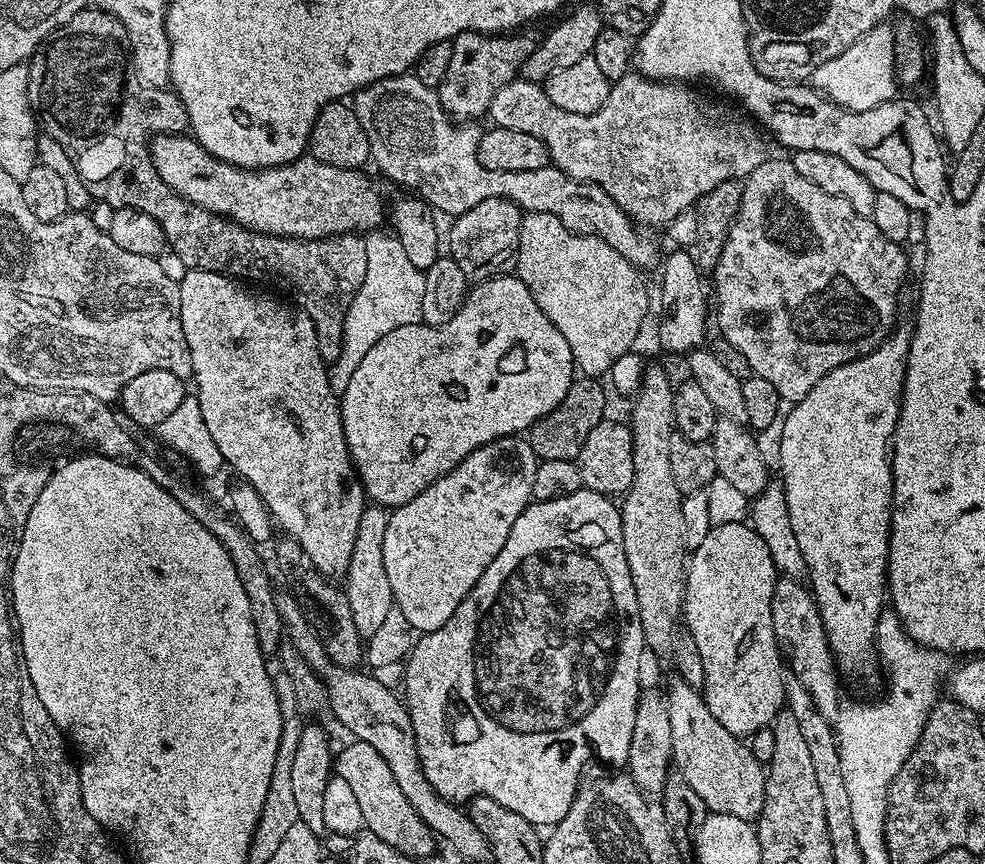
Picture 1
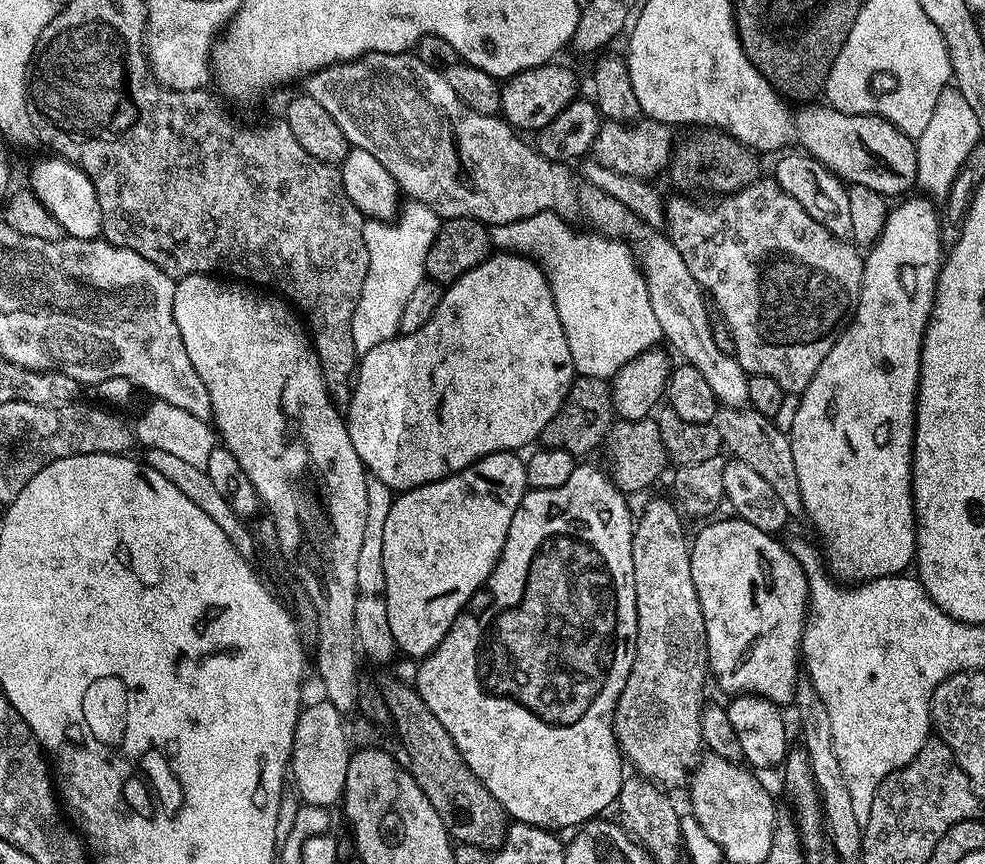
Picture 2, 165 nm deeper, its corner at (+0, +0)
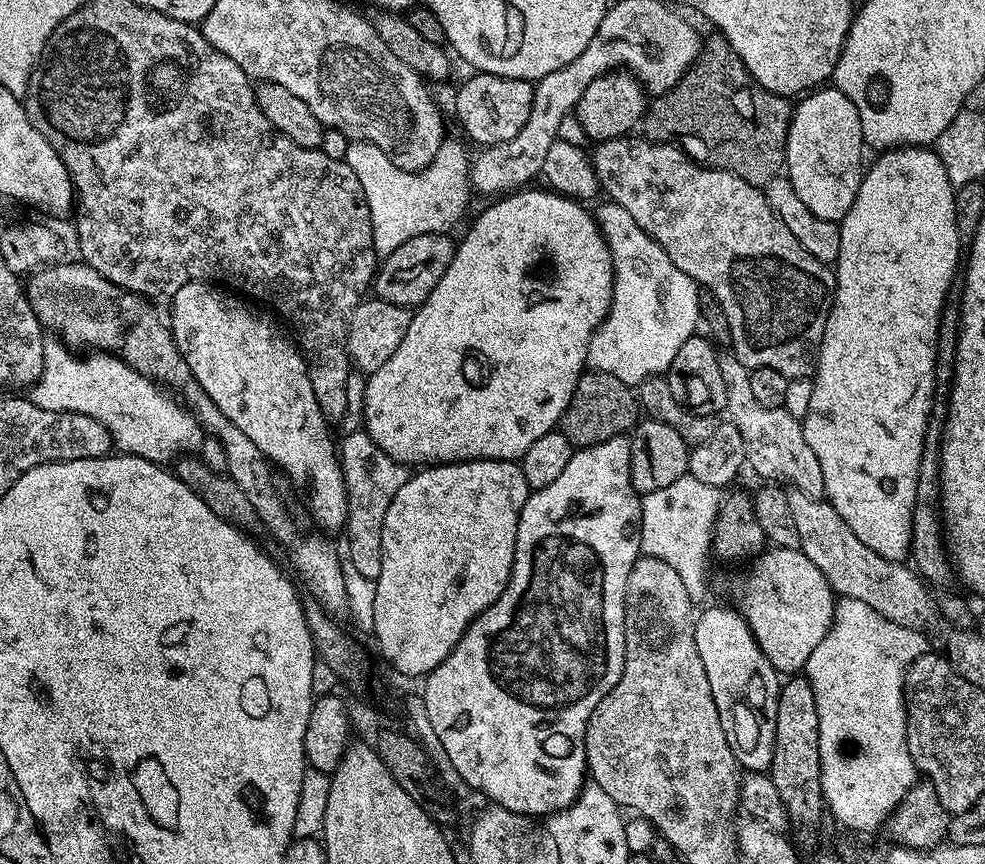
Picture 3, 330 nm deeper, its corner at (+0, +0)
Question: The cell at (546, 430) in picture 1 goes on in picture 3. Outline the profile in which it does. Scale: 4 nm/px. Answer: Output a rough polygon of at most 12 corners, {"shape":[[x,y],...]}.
{"shape":[[585,370],[558,428],[577,449],[631,433],[638,396]]}

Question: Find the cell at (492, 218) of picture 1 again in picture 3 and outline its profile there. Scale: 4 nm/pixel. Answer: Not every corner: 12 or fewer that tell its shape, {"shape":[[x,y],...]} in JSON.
{"shape":[[427,232],[383,257],[379,299],[423,304],[454,258],[457,241]]}

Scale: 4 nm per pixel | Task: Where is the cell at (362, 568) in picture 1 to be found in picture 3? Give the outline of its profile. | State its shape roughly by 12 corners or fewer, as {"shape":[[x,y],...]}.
{"shape":[[352,432],[338,444],[346,559],[382,574],[382,522],[409,465]]}

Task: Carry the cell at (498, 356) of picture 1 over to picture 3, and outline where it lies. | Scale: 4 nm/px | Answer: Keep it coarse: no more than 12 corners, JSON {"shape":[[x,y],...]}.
{"shape":[[571,196],[499,197],[364,384],[409,466],[519,461],[612,301]]}

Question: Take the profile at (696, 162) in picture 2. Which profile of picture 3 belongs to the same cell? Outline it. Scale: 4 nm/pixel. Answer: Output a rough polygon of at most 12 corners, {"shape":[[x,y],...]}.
{"shape":[[724,36],[642,121],[697,164],[781,175],[793,101]]}

